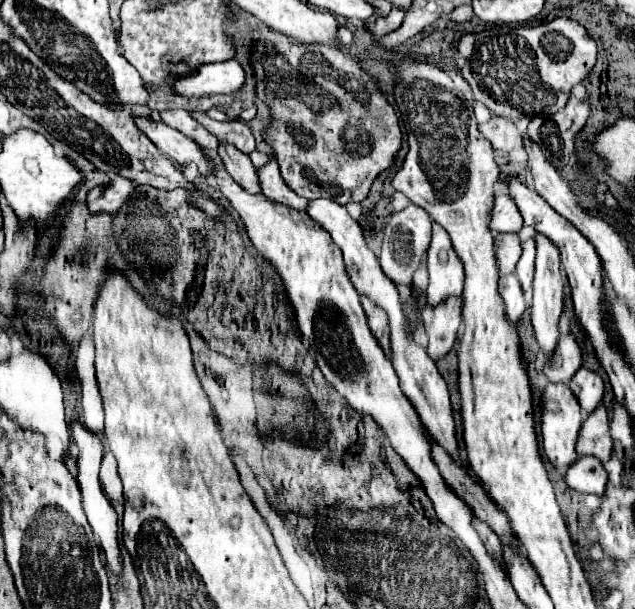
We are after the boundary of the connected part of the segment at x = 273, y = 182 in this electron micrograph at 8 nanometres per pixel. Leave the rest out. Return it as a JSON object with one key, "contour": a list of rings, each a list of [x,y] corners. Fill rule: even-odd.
{"contour":[[[271,160],[269,164],[265,164],[259,172],[259,180],[261,180],[261,188],[263,188],[263,194],[267,198],[271,198],[273,202],[279,202],[279,204],[285,204],[293,210],[299,210],[299,212],[307,212],[307,206],[309,202],[301,196],[297,196],[293,190],[287,188],[287,184],[283,182],[281,174],[279,174],[279,166],[275,160]]]}

